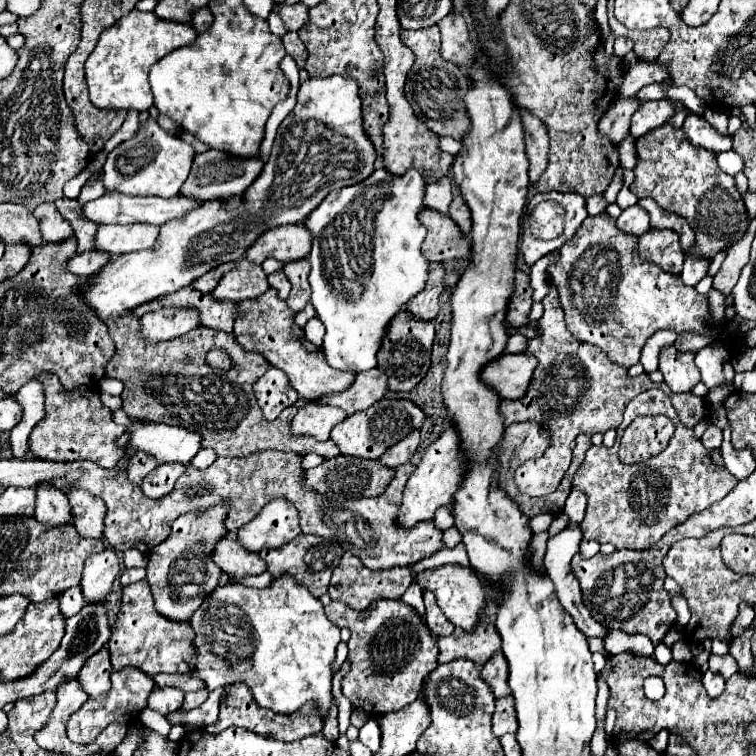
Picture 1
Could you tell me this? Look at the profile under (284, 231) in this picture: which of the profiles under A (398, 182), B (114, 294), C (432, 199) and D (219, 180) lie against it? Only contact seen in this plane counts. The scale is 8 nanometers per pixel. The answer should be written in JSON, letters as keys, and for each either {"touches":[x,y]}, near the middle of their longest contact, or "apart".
{"A":{"touches":[310,237]},"B":{"touches":[267,230]},"C":"apart","D":"apart"}

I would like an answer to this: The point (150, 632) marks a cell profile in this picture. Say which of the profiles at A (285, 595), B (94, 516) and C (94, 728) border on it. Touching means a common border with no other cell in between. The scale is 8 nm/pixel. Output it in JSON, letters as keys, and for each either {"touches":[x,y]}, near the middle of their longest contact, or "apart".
{"A":{"touches":[194,644]},"B":"apart","C":{"touches":[135,668]}}

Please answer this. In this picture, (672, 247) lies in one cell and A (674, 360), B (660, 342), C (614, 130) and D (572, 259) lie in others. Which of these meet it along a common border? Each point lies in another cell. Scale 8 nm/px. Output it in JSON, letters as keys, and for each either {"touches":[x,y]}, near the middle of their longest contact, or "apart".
{"A":"apart","B":"apart","C":"apart","D":{"touches":[652,262]}}

